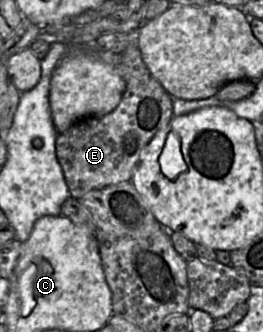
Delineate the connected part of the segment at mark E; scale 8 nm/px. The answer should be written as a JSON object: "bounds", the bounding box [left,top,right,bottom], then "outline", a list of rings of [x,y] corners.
{"bounds":[56,78,172,200],"outline":[[[131,78],[113,111],[102,117],[81,119],[58,134],[56,157],[71,197],[79,200],[90,191],[130,182],[142,150],[172,118],[172,97],[155,78],[148,82]]]}

